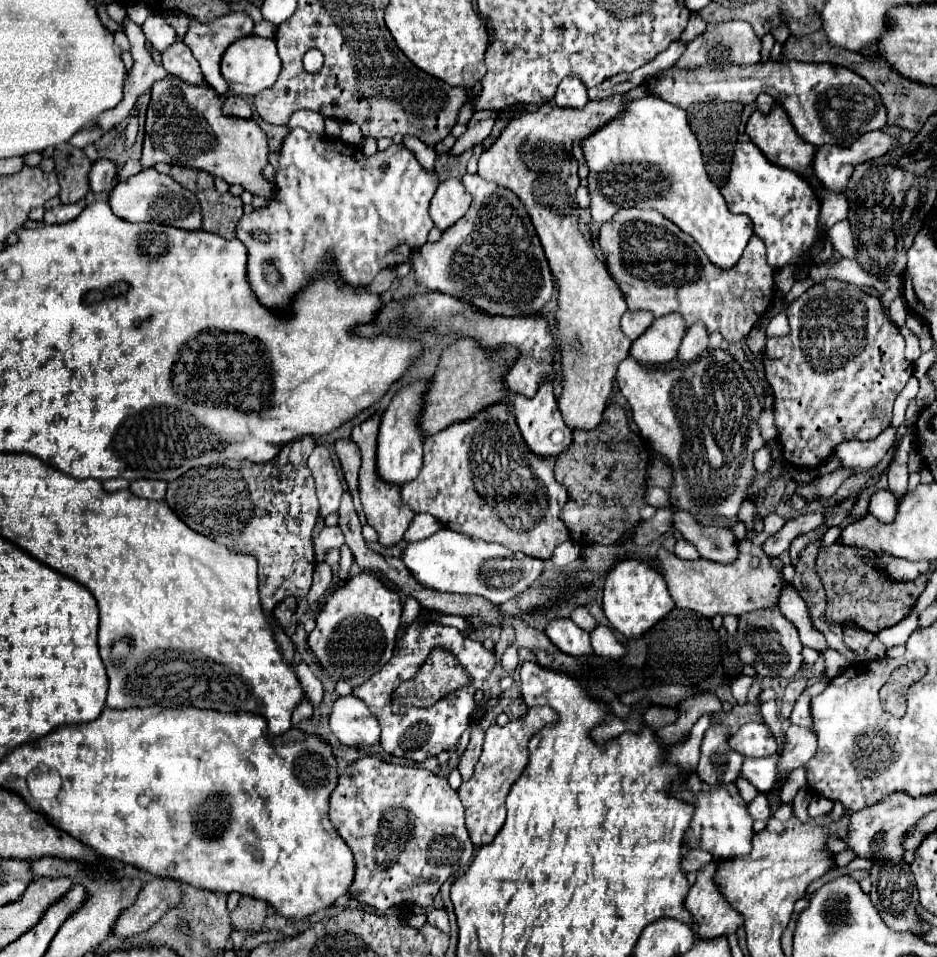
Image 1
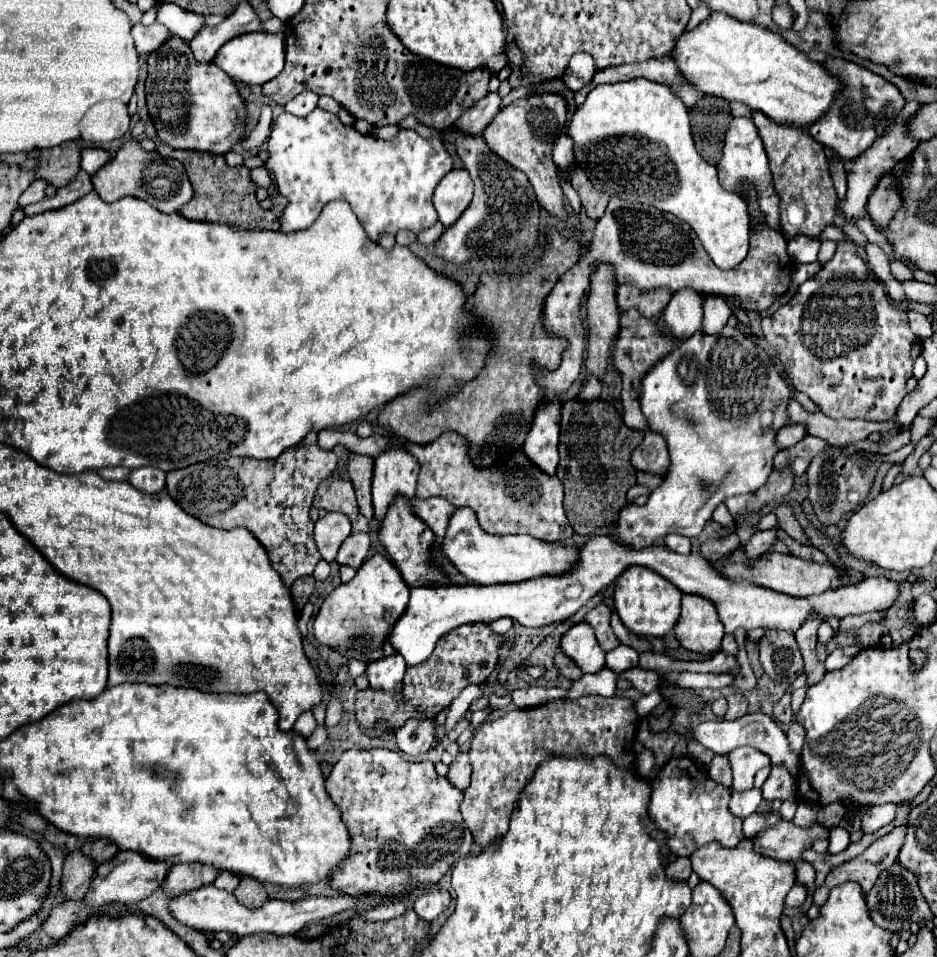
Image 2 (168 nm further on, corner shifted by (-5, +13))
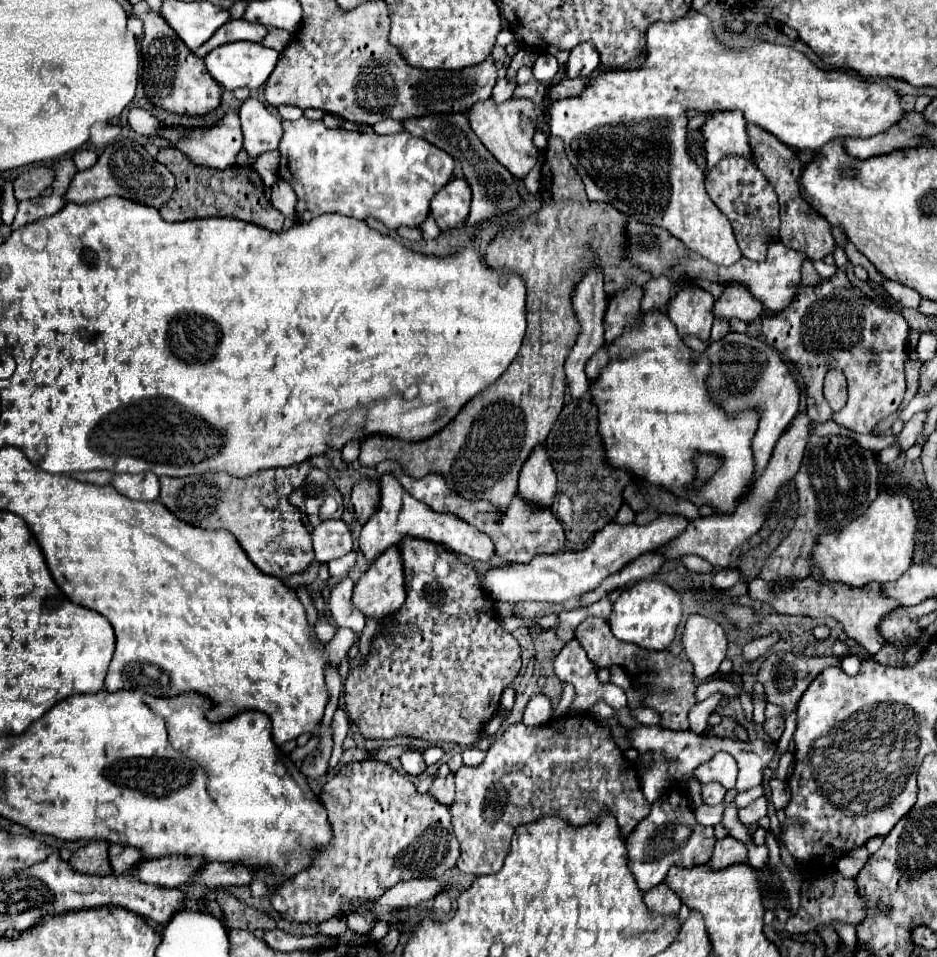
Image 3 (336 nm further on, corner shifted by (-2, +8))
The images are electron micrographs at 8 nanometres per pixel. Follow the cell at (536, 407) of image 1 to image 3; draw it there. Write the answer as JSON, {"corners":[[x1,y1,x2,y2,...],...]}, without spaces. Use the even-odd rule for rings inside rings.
{"corners":[[538,444,520,470,518,494,532,504,552,506,554,492,556,492,556,472,548,462,544,444]]}

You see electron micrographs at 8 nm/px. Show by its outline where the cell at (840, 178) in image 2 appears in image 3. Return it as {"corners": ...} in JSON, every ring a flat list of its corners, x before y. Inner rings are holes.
{"corners":[[688,14,680,20,674,20,674,22,656,22,648,28,646,32,646,62,636,68,636,70,626,70,626,68,620,68,620,70,610,70,610,72,604,72,596,78,592,78,588,82,588,88,582,96,578,98,568,98,568,100,558,100,550,106,550,134,552,136,558,136,562,138,564,142,564,148,566,148,566,154,568,154,568,160,572,162,574,170,580,174,584,186,586,186,586,194,590,200,600,200,600,202,608,202,612,204,614,208,618,208,620,212,636,218,638,222,644,222,644,224,656,224,656,226,662,226,666,228,670,234,674,234,676,238,680,238,692,252,708,258,710,262,714,264,720,264,720,266,732,266,736,264,742,254,740,254,740,248,738,248,738,242,734,238,734,230,732,230,732,224,728,222,728,216,720,212,720,208,712,202,712,198,708,198,708,192,706,192,706,186,704,186,704,172,698,168,698,164,688,156,686,152,686,110,695,110,697,113,715,112,724,110,740,110,746,118,746,122,750,124,756,124,760,128,764,128,766,132,774,134,780,142,784,142,786,146,790,146,792,150,812,150,812,152,818,152,826,142,834,140,834,138,846,138,846,136,856,136,856,138,868,138,872,134,878,134,878,132,884,132,888,130,892,124,896,124,902,114,904,114,904,108,900,106,900,96,888,88,886,84,882,82,870,82,870,80,858,80,858,78,852,78,850,74,846,72,840,72,840,70,820,70,818,66,814,66,802,52,790,48,790,46,782,46,782,44,774,44,770,40,762,40,762,38,756,38,752,42,752,46,748,48,730,48,726,46,712,30,712,20,706,16,706,14]]}

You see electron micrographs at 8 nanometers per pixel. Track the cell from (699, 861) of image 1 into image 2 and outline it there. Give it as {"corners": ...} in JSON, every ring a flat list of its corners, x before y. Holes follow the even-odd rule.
{"corners":[[681,857,681,859,675,859,667,865,665,869,667,877,673,879,673,881,687,881,689,875,691,875,691,865,689,865,689,859,687,857]]}

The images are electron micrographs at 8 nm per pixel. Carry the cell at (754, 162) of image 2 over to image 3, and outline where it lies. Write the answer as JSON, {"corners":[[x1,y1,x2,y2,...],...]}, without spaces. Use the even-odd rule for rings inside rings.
{"corners":[[738,110,716,112,704,126,704,148,706,148,706,164,708,170,720,162,720,158,742,156,752,158,752,148,748,142,746,122]]}

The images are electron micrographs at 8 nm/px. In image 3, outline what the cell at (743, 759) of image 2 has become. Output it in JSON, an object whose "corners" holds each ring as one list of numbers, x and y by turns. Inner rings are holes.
{"corners":[[720,752,716,754,712,760,708,760,706,764,698,766,692,776,696,776,702,784,706,782,720,782,724,788,734,788,736,786,736,778,738,778,738,766,736,766,736,760,726,754,726,752]]}

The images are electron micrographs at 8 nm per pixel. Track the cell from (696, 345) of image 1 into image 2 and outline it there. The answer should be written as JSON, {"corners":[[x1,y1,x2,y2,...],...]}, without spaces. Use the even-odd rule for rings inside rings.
{"corners":[[713,295,705,297,703,311,705,311,703,333,719,333,719,329,725,327,727,319,733,313,731,305,729,305,729,301,725,301,725,297,713,297]]}

